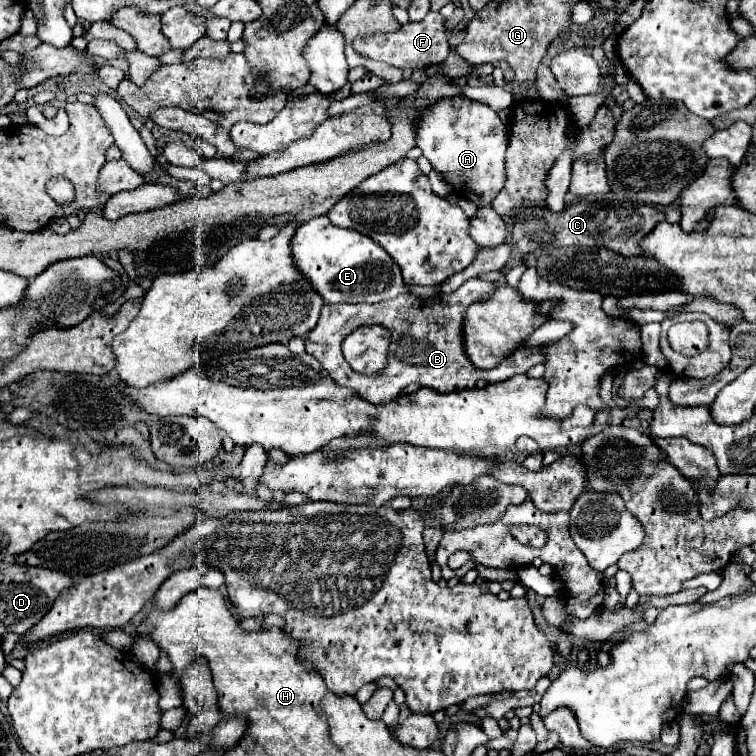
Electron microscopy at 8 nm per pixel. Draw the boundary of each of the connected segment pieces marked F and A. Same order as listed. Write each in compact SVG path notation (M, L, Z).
M429 12L421 22L407 22L397 32L391 32L391 34L375 34L371 38L357 38L353 42L353 48L355 52L367 58L387 62L401 70L407 70L407 68L419 70L419 68L443 62L449 54L449 44L445 38L445 20L439 12Z
M453 98L451 102L433 106L431 114L419 122L417 146L433 168L453 186L455 194L465 196L475 204L489 204L505 184L507 140L507 128L495 110L469 98Z

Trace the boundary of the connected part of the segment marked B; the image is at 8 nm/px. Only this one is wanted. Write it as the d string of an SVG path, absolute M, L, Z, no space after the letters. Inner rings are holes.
M479 278L467 280L463 286L459 286L451 294L439 294L434 300L422 299L410 293L399 295L393 300L382 301L379 304L339 304L339 306L323 306L317 326L307 334L305 338L305 350L319 360L319 364L335 378L339 386L347 386L357 390L363 398L367 398L373 404L389 402L391 398L399 396L399 390L407 384L419 384L435 388L437 392L453 392L459 388L473 388L477 380L487 382L501 382L515 374L524 374L543 360L541 350L538 347L518 349L509 359L501 362L497 368L491 370L479 370L471 366L463 354L461 348L461 322L463 322L463 310L473 302L479 300L493 290L493 282L485 282ZM361 326L383 326L391 332L393 344L391 354L399 356L399 364L387 364L379 374L363 376L355 370L351 370L349 364L339 364L341 360L341 342L345 336L349 336L353 330Z

